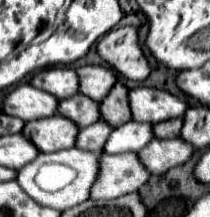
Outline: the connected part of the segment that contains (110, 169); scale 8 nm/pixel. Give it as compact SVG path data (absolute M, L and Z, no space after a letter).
M137 153L103 155L99 161L99 181L91 187L91 199L115 199L137 191L151 173L139 163Z

